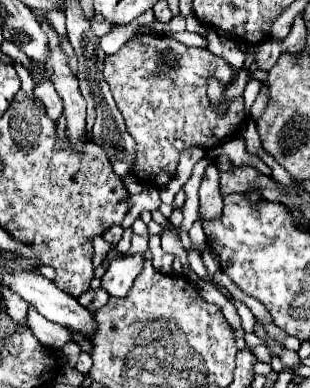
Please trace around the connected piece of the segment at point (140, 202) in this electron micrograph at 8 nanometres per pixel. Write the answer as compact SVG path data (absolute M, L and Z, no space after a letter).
M145 187L145 191L141 195L131 195L131 209L127 213L127 217L123 219L123 229L131 227L131 223L143 213L143 211L154 212L159 209L161 199L159 199L159 189L157 187Z

